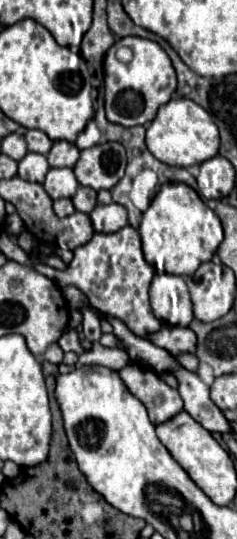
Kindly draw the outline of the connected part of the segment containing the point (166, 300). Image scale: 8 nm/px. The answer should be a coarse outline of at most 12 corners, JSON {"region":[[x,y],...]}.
{"region":[[155,274],[154,317],[188,327],[194,319],[186,281]]}

